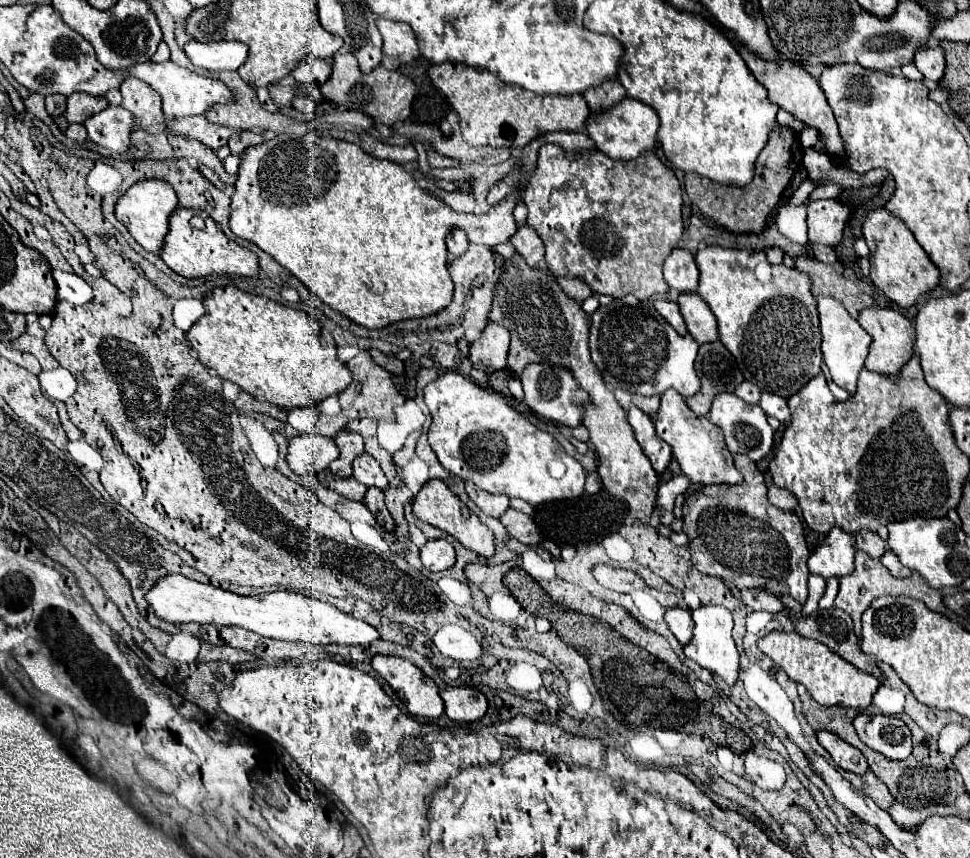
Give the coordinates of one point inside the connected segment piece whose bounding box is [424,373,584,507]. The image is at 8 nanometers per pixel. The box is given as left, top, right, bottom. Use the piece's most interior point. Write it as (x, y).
(476, 435)

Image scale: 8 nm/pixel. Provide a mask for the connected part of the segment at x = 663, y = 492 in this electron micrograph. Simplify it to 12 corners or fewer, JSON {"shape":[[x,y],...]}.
{"shape":[[686,475],[660,485],[650,527],[660,527],[662,513],[674,509],[674,499],[686,493]]}

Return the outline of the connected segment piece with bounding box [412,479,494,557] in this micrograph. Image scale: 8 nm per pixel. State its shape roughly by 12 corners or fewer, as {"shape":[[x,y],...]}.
{"shape":[[440,479],[416,495],[412,513],[466,549],[494,555],[494,535]]}

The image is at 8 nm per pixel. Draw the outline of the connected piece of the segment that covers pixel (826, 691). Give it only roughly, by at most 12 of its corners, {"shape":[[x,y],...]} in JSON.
{"shape":[[796,631],[758,647],[826,707],[864,711],[874,675]]}

